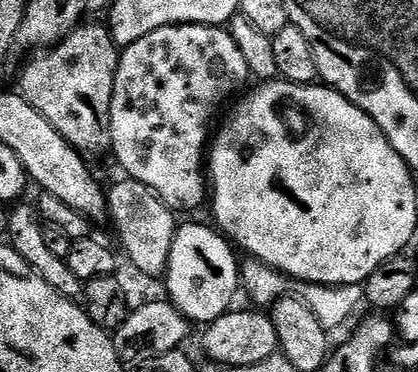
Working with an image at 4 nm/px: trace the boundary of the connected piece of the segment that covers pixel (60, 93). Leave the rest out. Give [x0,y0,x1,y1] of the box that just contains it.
[20,22,120,157]

